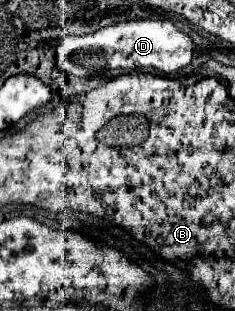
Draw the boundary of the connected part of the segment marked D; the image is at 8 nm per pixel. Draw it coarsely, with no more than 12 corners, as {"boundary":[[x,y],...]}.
{"boundary":[[123,21],[65,37],[57,67],[165,75],[191,63],[171,21]]}

